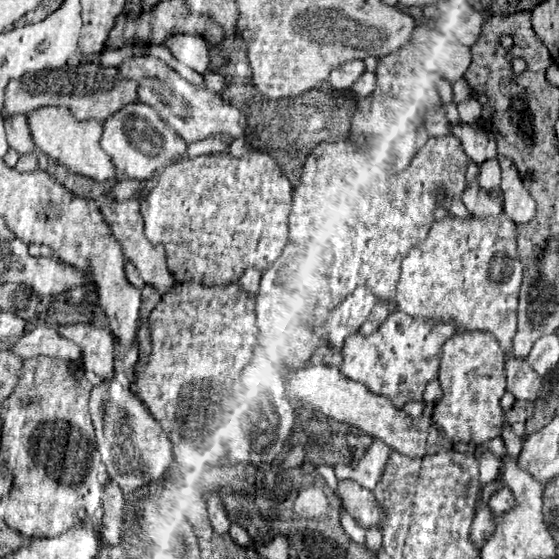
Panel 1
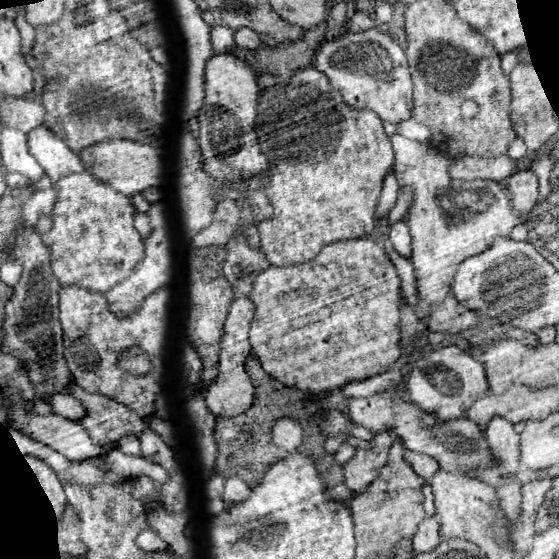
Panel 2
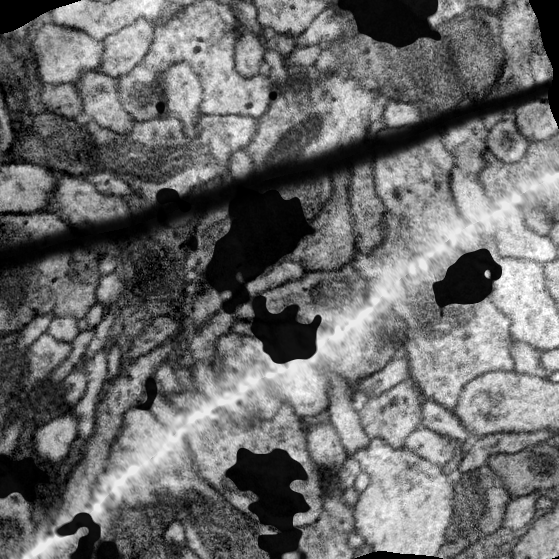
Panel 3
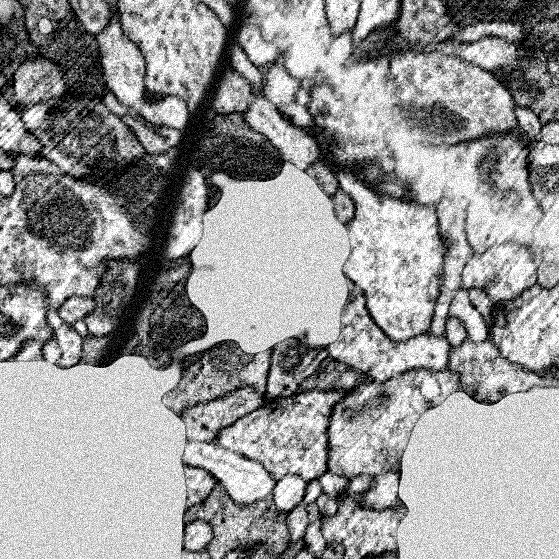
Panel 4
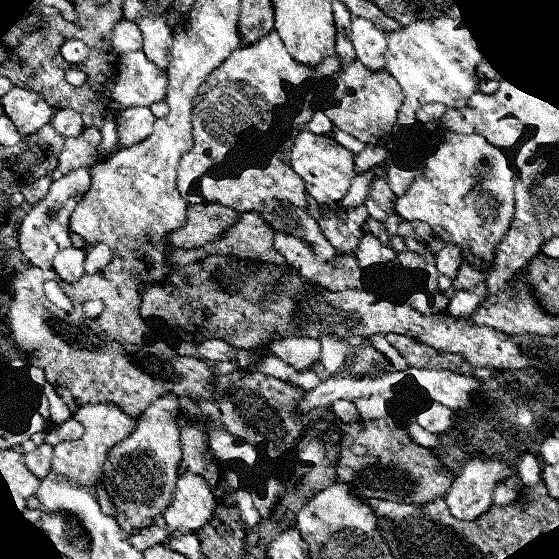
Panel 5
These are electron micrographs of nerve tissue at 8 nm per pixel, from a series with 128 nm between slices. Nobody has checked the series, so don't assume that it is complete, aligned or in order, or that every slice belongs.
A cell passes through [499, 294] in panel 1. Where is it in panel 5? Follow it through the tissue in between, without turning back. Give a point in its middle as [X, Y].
[465, 193]

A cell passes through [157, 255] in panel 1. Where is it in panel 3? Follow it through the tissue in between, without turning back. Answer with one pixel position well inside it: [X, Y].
[101, 99]

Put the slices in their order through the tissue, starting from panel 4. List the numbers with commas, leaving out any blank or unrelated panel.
4, 3, 5, 2, 1

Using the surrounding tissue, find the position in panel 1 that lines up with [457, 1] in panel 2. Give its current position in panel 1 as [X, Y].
[39, 501]

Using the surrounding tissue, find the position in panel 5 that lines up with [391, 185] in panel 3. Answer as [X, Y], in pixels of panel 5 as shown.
[158, 198]

